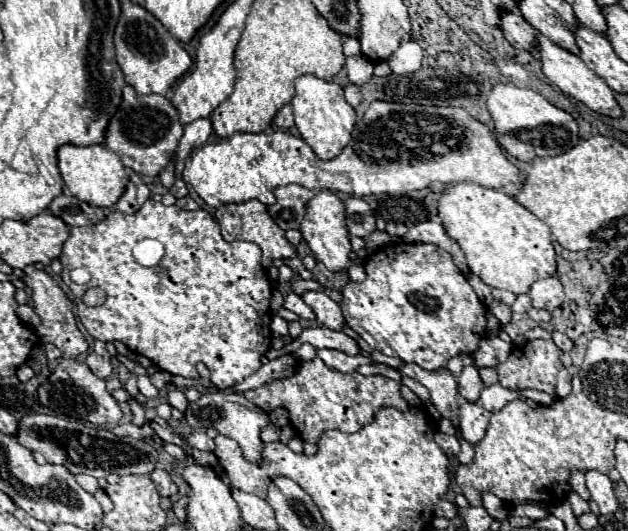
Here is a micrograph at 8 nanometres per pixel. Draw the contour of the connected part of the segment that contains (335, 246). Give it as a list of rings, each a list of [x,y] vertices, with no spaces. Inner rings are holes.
[[[318,191],[308,203],[306,203],[306,215],[300,225],[300,233],[306,239],[310,251],[318,261],[322,261],[330,271],[344,271],[350,263],[350,239],[346,229],[346,215],[344,215],[344,203],[336,197],[332,191]]]

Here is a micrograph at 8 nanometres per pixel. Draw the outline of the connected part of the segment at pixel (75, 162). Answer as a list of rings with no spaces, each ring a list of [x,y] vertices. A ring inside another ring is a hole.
[[[62,145],[58,149],[58,169],[60,169],[62,179],[64,179],[66,187],[70,189],[70,193],[74,197],[78,197],[80,201],[86,201],[96,207],[114,205],[128,185],[126,169],[124,169],[120,157],[104,145],[84,145],[84,147]]]

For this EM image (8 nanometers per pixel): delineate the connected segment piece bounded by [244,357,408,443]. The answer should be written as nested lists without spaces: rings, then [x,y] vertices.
[[[314,357],[312,361],[302,361],[292,377],[278,379],[258,389],[246,391],[244,397],[266,413],[274,409],[286,409],[292,427],[298,433],[302,433],[302,439],[308,443],[318,443],[324,429],[340,429],[344,433],[354,433],[362,425],[370,423],[374,411],[384,405],[396,407],[400,411],[408,409],[408,403],[400,393],[398,381],[382,375],[364,377],[358,371],[354,373],[332,371],[330,367],[324,365],[320,357]]]

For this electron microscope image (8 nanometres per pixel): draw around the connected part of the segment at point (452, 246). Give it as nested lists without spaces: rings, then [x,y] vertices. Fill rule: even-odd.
[[[424,221],[424,223],[418,223],[414,225],[412,229],[408,229],[408,233],[404,235],[404,241],[406,243],[432,243],[432,245],[438,245],[440,249],[448,251],[456,263],[456,267],[466,275],[468,273],[468,267],[466,267],[466,259],[464,259],[464,253],[462,249],[456,245],[456,241],[452,241],[444,227],[436,221]]]

